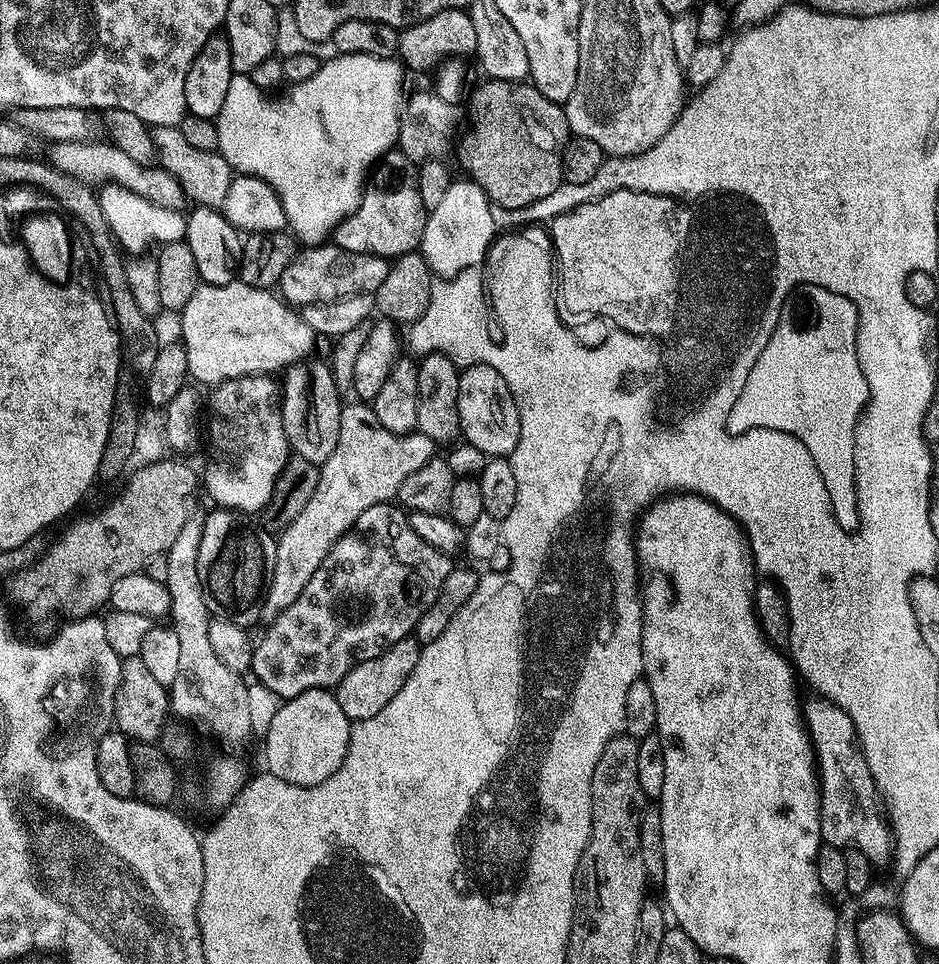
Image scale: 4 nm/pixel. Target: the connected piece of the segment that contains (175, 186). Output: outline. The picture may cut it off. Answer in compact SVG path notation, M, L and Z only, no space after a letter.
M94 139L53 144L50 148L52 151L50 163L52 167L78 178L84 184L93 186L117 184L160 207L179 210L185 207L183 204L184 202L186 204L186 195L183 186L171 173L159 166L134 162L134 158L129 158L122 149L111 142L100 143L99 139Z

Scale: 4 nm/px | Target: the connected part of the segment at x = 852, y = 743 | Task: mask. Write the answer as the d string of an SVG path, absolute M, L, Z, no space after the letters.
M812 698L809 704L807 701L802 711L808 725L808 735L812 738L812 748L816 752L816 767L820 777L818 835L821 841L833 844L835 848L858 848L862 854L866 854L866 858L872 860L873 865L887 865L894 841L882 811L882 797L876 791L870 766L860 750L850 714L823 698Z

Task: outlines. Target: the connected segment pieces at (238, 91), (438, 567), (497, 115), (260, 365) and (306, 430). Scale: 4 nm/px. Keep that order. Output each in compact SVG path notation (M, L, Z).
M337 54L325 59L318 72L309 80L293 83L288 88L290 89L288 96L280 96L277 100L272 101L268 101L269 93L265 89L254 86L251 75L233 75L230 90L226 90L226 102L222 102L222 110L215 118L218 130L218 151L237 173L256 176L260 180L265 180L272 187L274 194L282 202L282 210L288 219L287 227L301 245L319 246L335 233L336 227L360 204L361 198L364 197L366 181L369 179L374 165L383 161L388 153L397 147L400 138L400 117L406 105L404 74L406 74L406 68L396 58L374 58L366 54L350 54L349 56Z
M392 502L370 506L370 510L366 510L366 514L362 514L362 518L358 518L355 526L333 546L330 554L326 554L322 566L318 566L318 570L314 570L314 578L310 578L310 582L306 582L306 590L302 590L302 594L298 594L298 599L291 606L286 606L286 610L282 610L282 614L278 614L278 618L267 625L268 633L261 640L257 639L255 641L252 650L251 675L256 675L253 677L259 683L269 687L274 694L280 696L281 701L293 700L295 696L306 690L314 690L315 688L331 689L340 683L340 679L354 665L361 664L378 654L382 654L385 648L389 648L394 642L413 635L416 631L418 618L422 618L422 614L426 614L426 610L432 605L434 598L438 598L438 590L442 586L442 582L446 582L446 574L450 574L453 567L453 561L449 557L443 556L441 552L434 550L434 546L422 542L422 538L418 538L418 534L414 534L414 526L410 526L403 507Z
M485 79L483 83L472 96L472 133L460 148L460 162L492 204L530 206L557 190L563 181L562 154L570 139L568 119L563 107L546 98L531 82Z
M239 282L226 286L201 283L178 320L188 374L197 380L197 385L215 386L239 376L276 374L283 364L307 361L312 352L314 334L303 315L267 288L252 288Z
M329 365L294 366L282 382L281 412L283 430L291 451L304 461L324 464L338 444L341 433L341 410L343 403L337 392Z

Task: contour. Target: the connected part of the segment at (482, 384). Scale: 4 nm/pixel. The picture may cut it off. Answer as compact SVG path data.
M471 364L463 369L458 382L458 418L463 439L478 446L490 458L508 458L518 446L520 415L506 386L506 378L489 364Z

